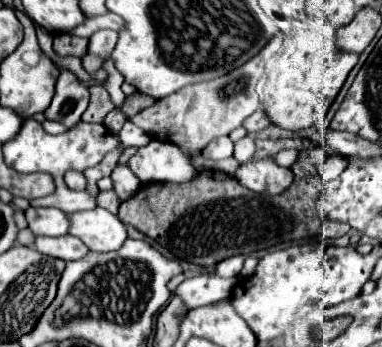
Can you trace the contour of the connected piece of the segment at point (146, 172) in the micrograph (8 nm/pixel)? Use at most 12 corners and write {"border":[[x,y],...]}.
{"border":[[151,139],[129,159],[147,181],[189,181],[195,167],[173,143]]}

